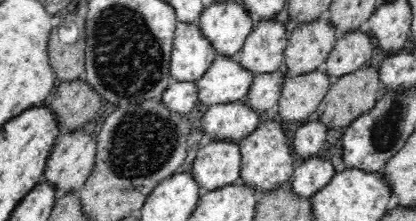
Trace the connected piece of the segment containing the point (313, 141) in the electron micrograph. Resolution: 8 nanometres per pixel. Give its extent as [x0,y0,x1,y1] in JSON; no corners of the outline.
[292,117,328,165]

